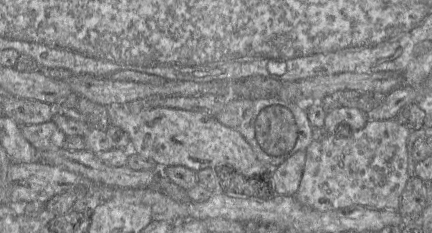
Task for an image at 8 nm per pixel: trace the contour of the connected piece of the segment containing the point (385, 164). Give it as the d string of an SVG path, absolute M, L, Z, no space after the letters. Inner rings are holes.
M369 120L364 128L347 138L329 136L315 141L306 149L302 179L294 196L302 205L317 211L332 211L353 205L377 210L398 211L402 193L410 178L408 170L407 141L410 130L393 120Z

